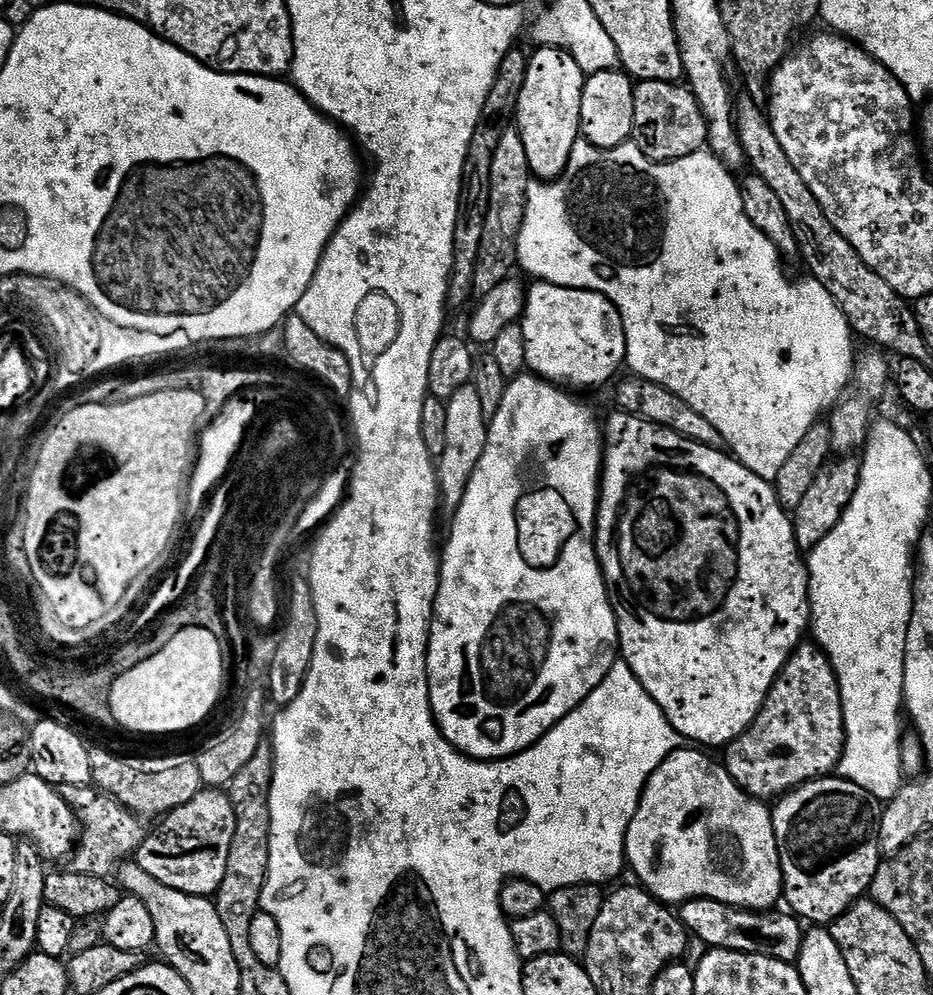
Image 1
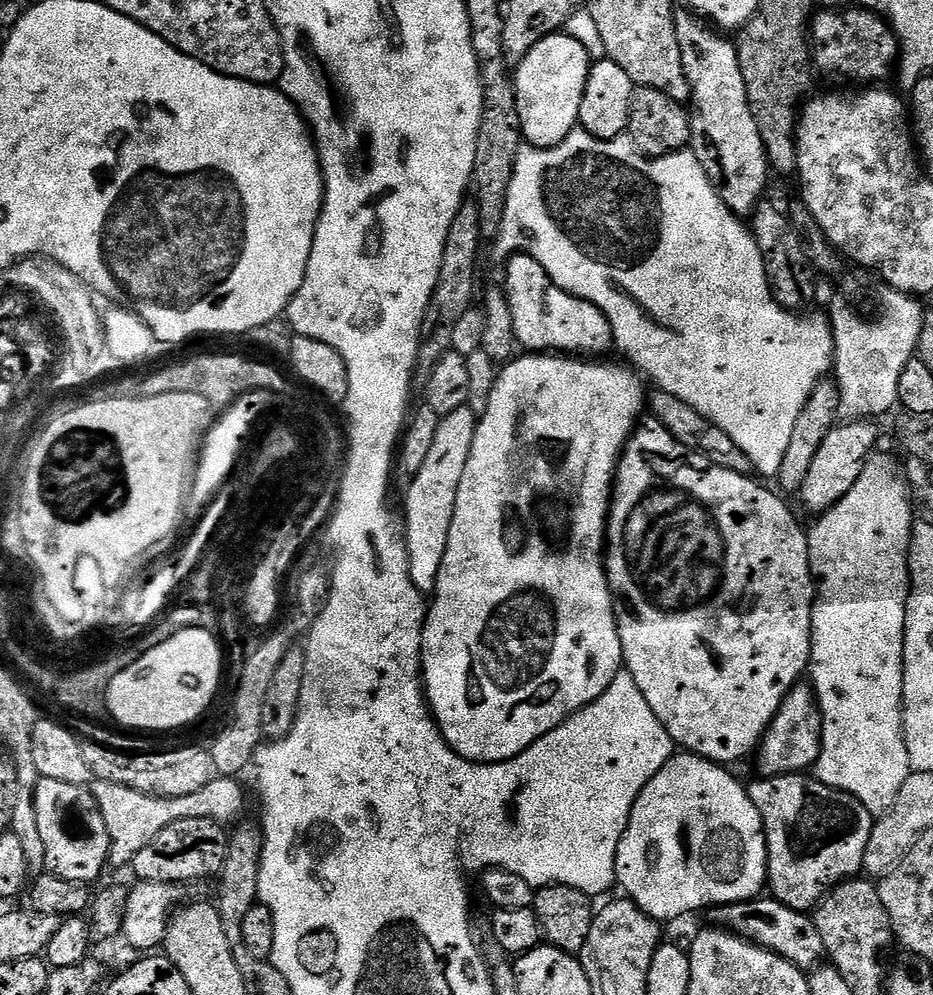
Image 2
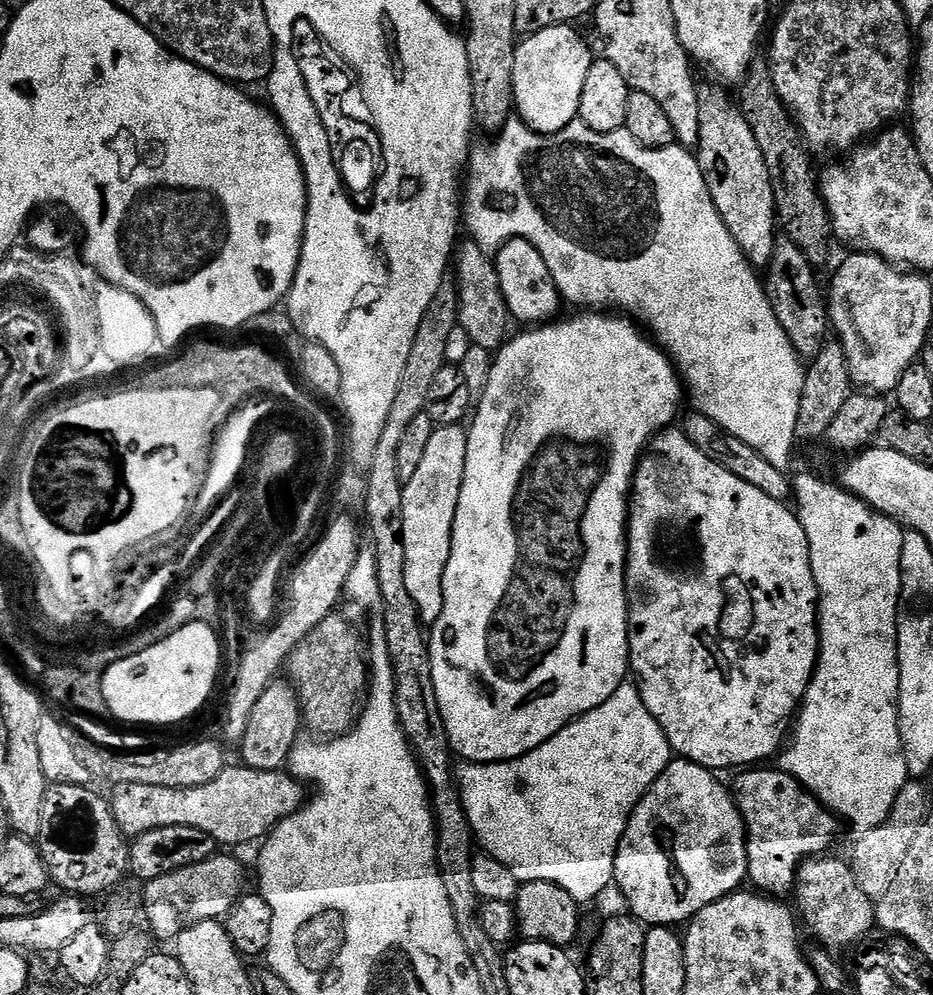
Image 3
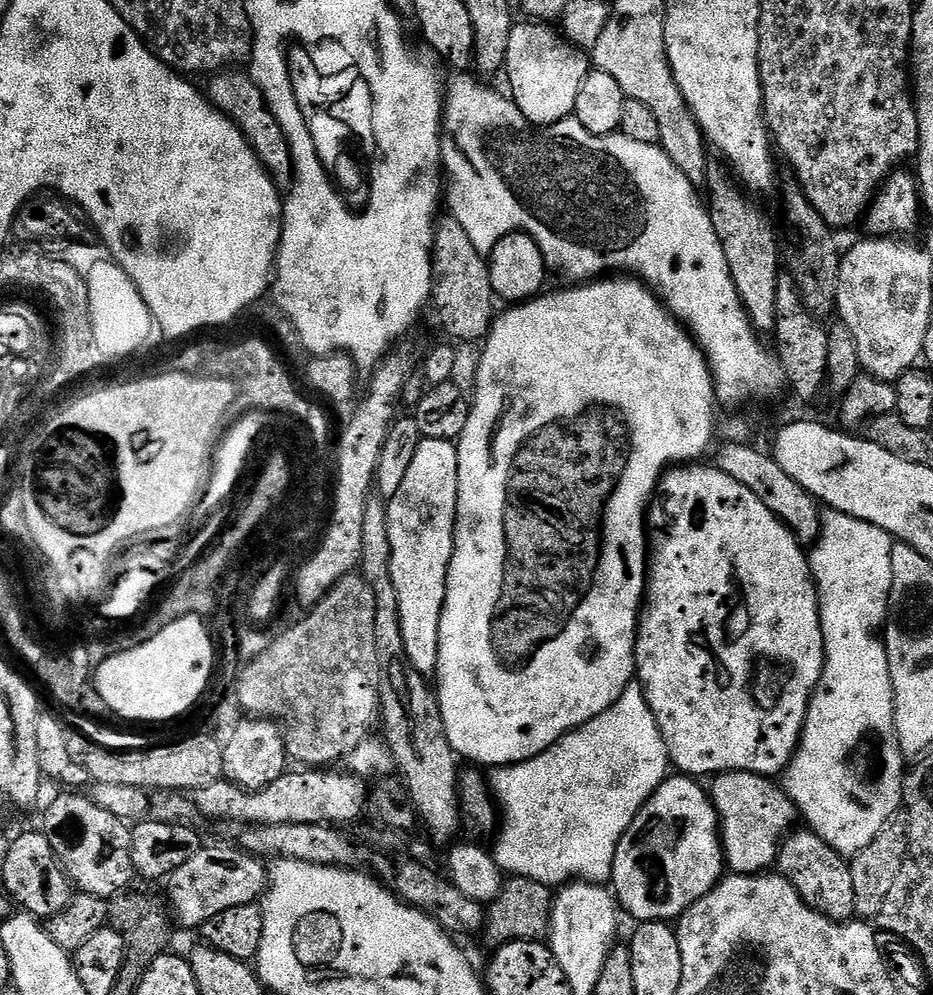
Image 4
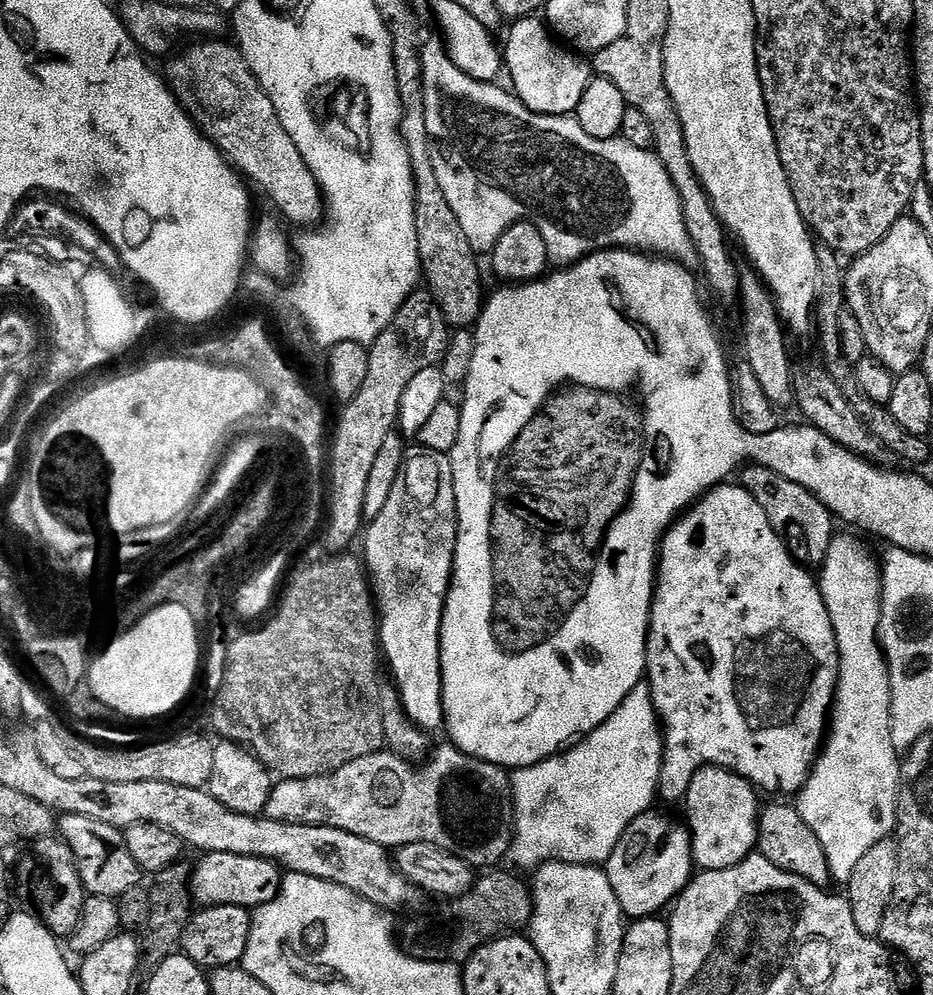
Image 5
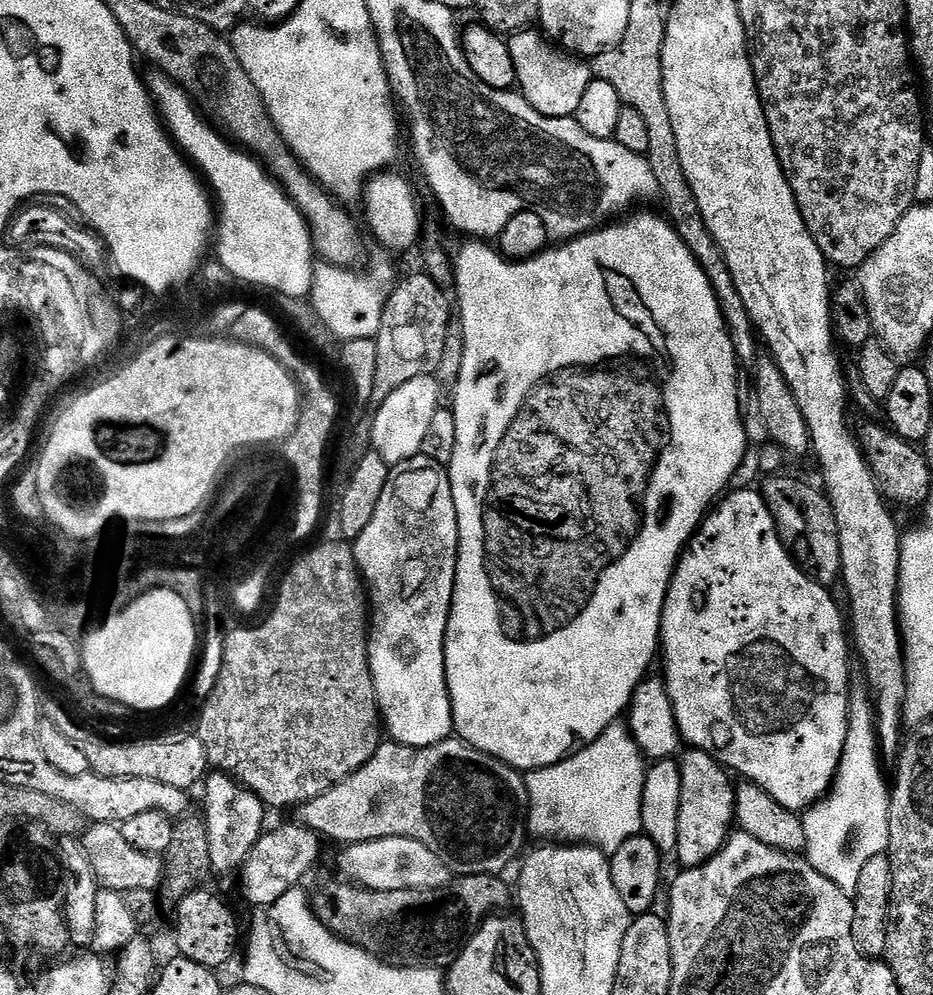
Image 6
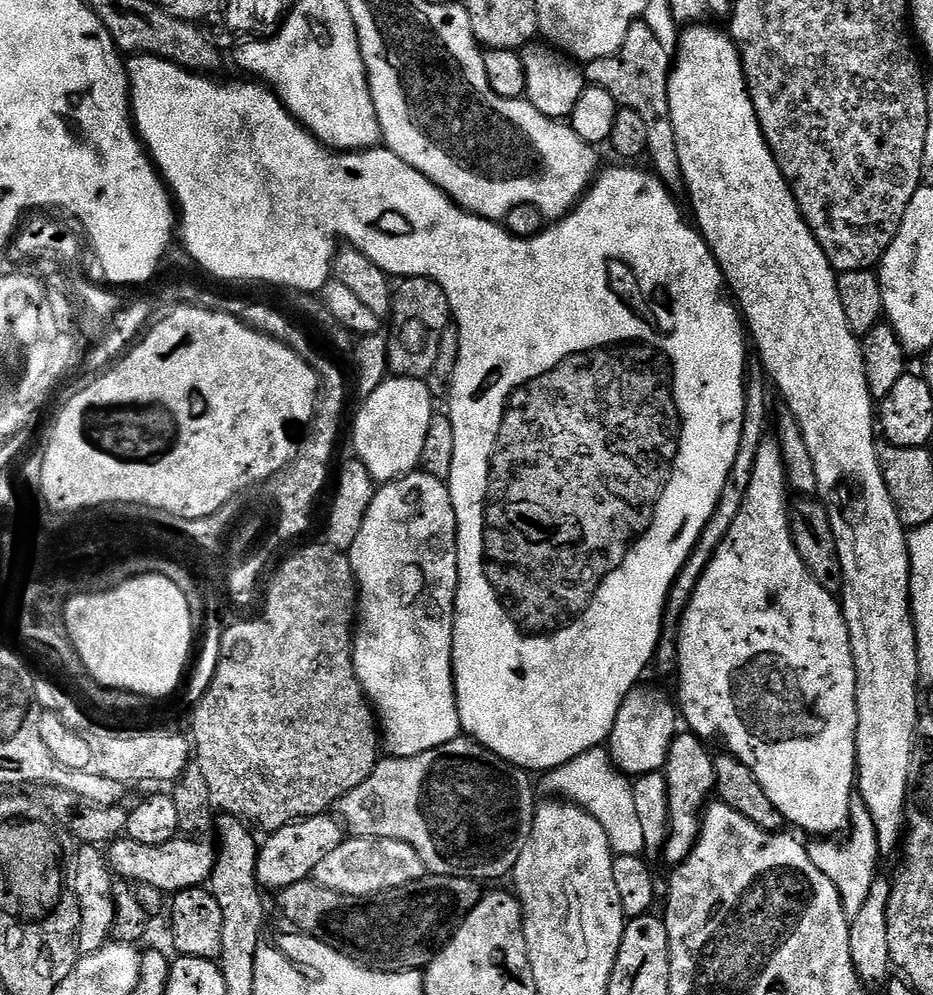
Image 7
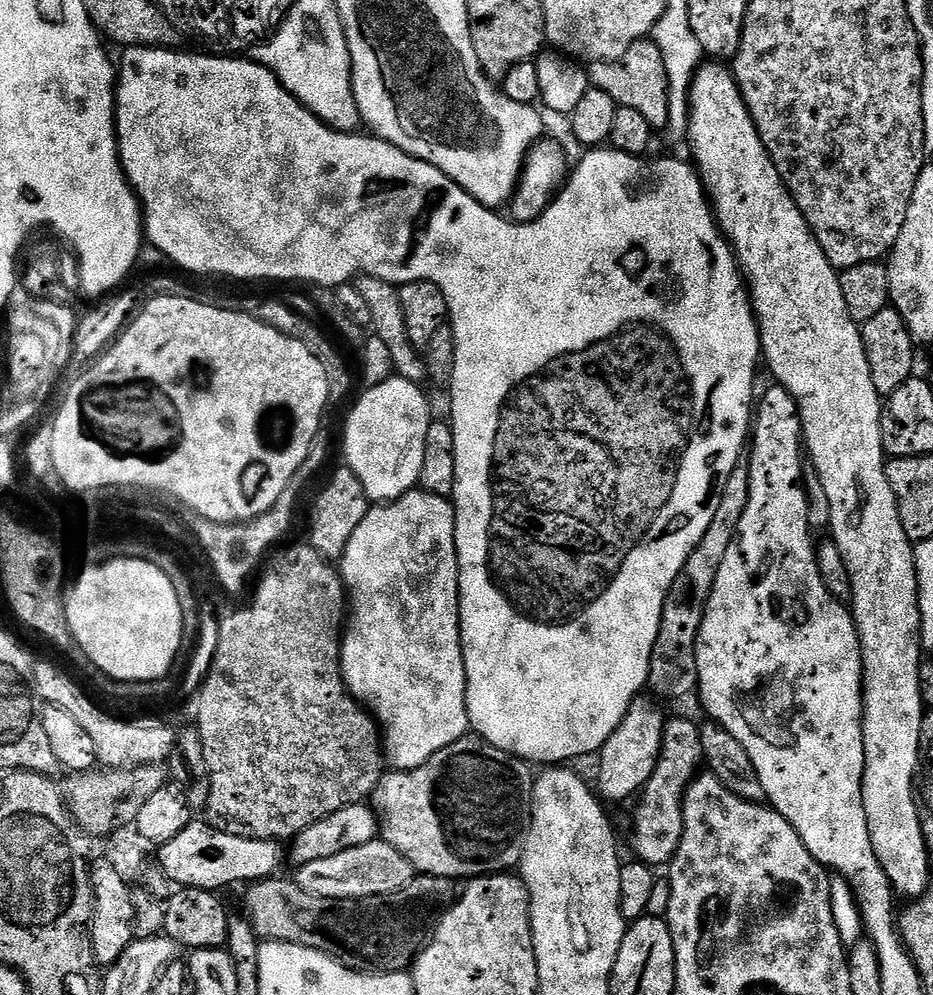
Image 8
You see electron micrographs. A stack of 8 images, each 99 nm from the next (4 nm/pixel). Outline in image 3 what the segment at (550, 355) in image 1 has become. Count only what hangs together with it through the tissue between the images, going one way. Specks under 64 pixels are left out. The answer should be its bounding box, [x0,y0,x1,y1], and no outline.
[494,242,562,326]

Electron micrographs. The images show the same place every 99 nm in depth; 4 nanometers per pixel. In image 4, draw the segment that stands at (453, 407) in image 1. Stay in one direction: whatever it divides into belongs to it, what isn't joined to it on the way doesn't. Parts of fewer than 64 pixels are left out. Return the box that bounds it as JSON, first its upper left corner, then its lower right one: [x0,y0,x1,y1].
[387,439,458,678]

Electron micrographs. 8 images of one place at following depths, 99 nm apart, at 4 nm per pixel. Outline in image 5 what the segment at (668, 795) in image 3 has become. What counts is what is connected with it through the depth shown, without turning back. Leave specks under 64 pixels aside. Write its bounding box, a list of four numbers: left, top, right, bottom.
[606,810,694,918]

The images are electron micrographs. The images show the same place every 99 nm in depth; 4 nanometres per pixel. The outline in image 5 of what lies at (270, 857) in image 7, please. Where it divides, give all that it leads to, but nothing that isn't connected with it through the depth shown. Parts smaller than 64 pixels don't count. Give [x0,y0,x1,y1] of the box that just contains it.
[192,852,282,910]

